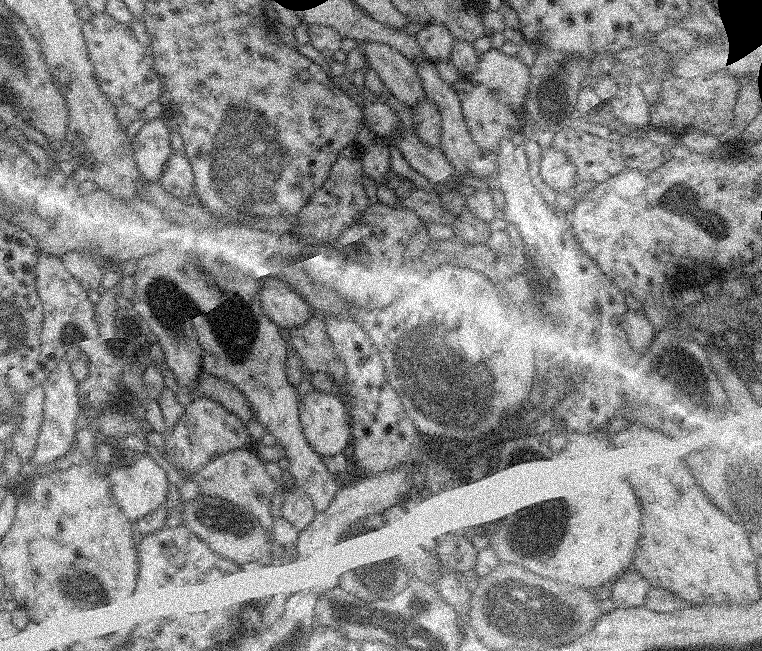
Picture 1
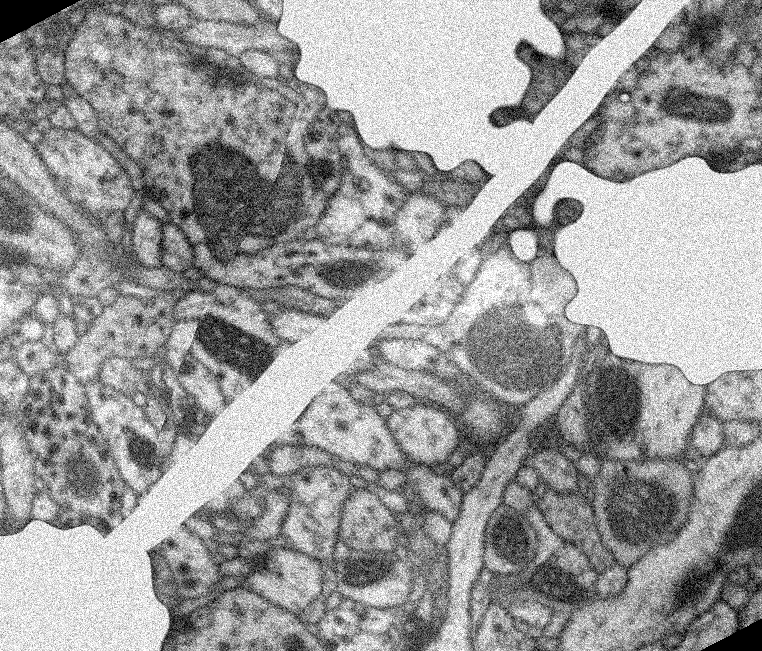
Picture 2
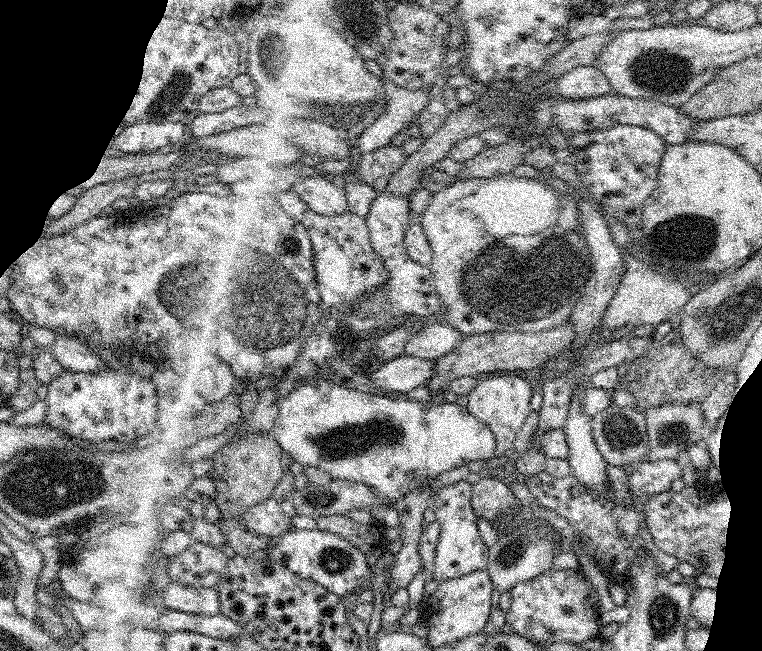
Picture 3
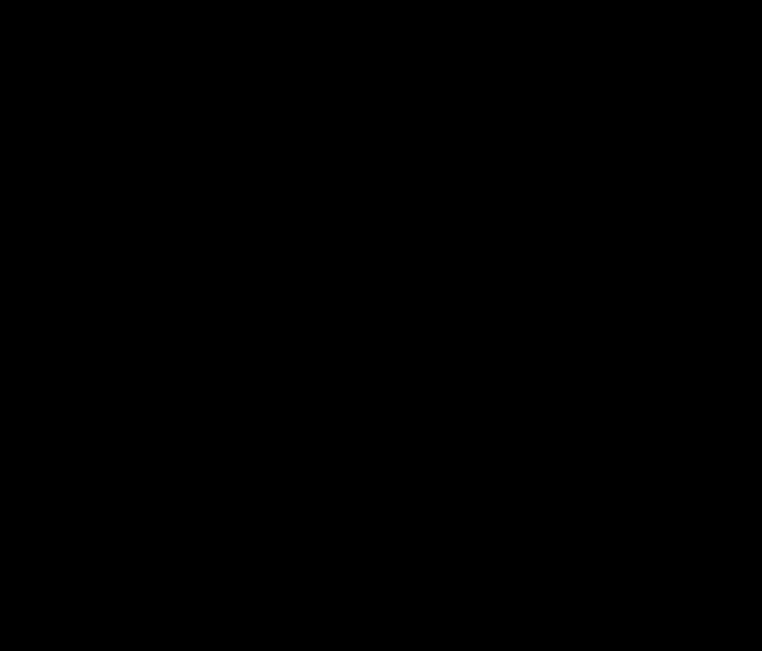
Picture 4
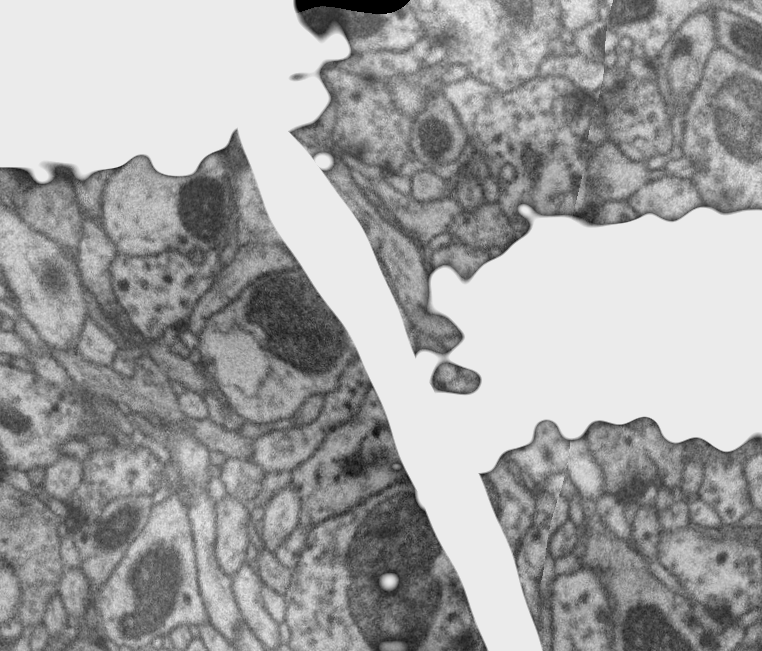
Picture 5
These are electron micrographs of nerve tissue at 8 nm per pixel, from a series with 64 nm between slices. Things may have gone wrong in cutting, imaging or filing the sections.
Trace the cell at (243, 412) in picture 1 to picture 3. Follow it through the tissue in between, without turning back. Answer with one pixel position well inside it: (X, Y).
(410, 509)

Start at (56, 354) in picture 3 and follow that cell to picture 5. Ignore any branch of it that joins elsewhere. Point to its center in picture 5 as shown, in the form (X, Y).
(539, 548)

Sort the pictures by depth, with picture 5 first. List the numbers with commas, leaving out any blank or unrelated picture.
5, 3, 2, 1

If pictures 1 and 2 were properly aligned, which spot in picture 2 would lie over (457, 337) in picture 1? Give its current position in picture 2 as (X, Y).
(522, 314)

